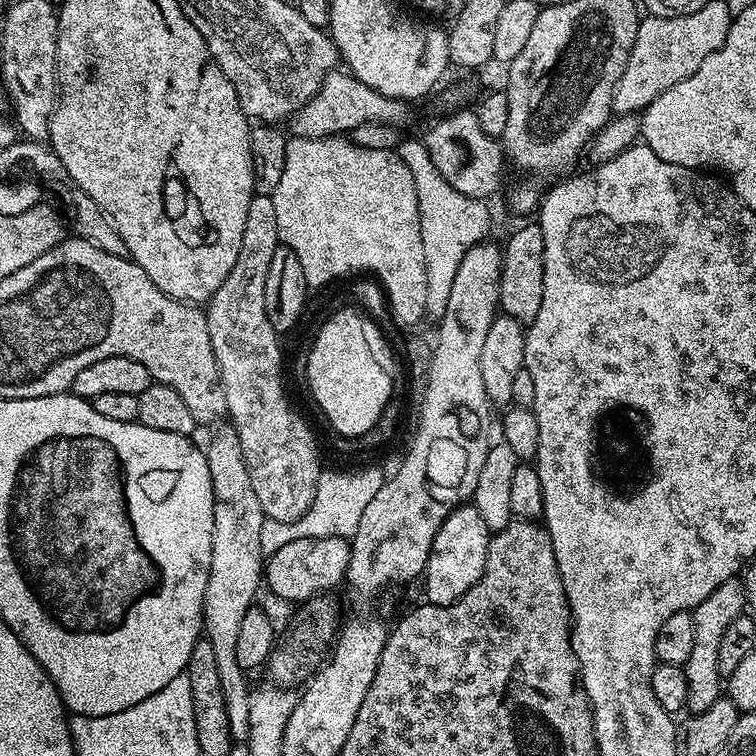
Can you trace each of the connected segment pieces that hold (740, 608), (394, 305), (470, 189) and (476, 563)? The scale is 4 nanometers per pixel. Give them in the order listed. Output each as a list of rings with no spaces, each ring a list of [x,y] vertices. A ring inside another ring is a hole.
[[[733,578],[722,582],[718,590],[712,591],[696,608],[691,609],[694,622],[694,646],[690,649],[690,656],[682,667],[688,683],[689,713],[695,714],[712,706],[722,696],[722,678],[718,674],[718,642],[722,642],[722,634],[726,626],[734,622],[734,618],[745,615],[746,601],[744,599],[744,586],[739,579]]]
[[[292,136],[286,144],[286,164],[283,167],[282,178],[278,188],[271,195],[274,202],[274,211],[278,217],[278,234],[283,247],[294,250],[298,263],[302,265],[302,274],[306,274],[309,289],[316,290],[339,276],[353,274],[371,274],[383,285],[387,293],[388,307],[391,308],[391,317],[397,325],[412,328],[428,312],[426,302],[426,250],[422,246],[422,226],[420,225],[420,211],[418,210],[418,190],[414,190],[414,174],[410,174],[410,166],[402,162],[402,158],[395,151],[372,150],[356,145],[350,138],[339,136],[323,136],[322,138],[302,138]]]
[[[452,110],[441,120],[436,120],[428,128],[428,133],[422,136],[424,144],[428,148],[430,158],[434,162],[434,166],[442,178],[446,178],[446,182],[450,182],[450,186],[454,186],[454,190],[458,190],[460,194],[466,194],[475,200],[487,201],[488,196],[492,196],[500,188],[500,183],[504,180],[504,168],[506,169],[506,157],[501,141],[495,136],[488,136],[482,126],[478,126],[478,118],[475,111],[460,112],[464,110]]]
[[[465,502],[456,508],[442,522],[442,526],[434,534],[432,548],[428,552],[428,561],[422,573],[424,592],[427,603],[445,608],[460,600],[478,578],[482,578],[482,570],[486,566],[490,531],[472,502]]]

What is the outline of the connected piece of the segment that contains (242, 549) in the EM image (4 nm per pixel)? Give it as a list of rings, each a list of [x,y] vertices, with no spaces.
[[[224,422],[216,430],[217,432],[208,440],[208,448],[206,447],[210,482],[214,490],[214,538],[212,539],[210,574],[204,595],[202,632],[210,642],[210,646],[214,646],[214,659],[218,662],[218,675],[222,681],[222,698],[226,698],[226,718],[230,718],[230,734],[233,741],[244,742],[250,734],[250,698],[253,689],[248,688],[248,680],[244,677],[247,676],[246,669],[238,666],[238,633],[242,627],[242,618],[246,618],[246,610],[254,607],[255,600],[252,599],[255,598],[256,591],[262,588],[262,577],[266,572],[266,557],[261,545],[261,529],[265,515],[254,494],[254,486],[250,486],[250,474],[242,458],[242,446],[238,442],[236,429],[231,423]]]

